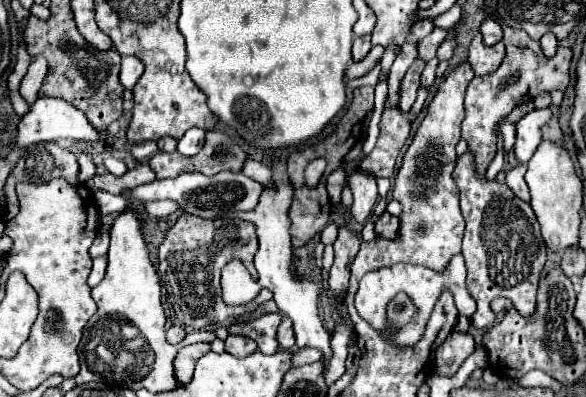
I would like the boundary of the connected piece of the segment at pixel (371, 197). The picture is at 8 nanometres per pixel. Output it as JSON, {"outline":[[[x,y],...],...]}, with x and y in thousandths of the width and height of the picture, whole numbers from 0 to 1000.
{"outline":[[[606,431],[596,446],[599,476],[602,476],[602,521],[599,521],[599,542],[609,562],[623,562],[623,552],[633,542],[633,526],[643,506],[643,461],[630,436],[619,431]]]}

